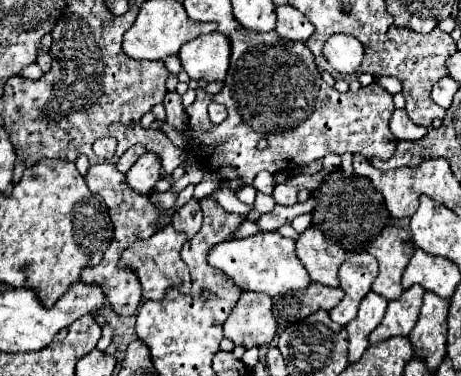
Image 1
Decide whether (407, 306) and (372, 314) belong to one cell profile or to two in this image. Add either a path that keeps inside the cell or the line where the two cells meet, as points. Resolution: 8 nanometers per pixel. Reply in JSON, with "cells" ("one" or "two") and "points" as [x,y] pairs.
{"cells":"two","points":[[369,345],[370,333],[382,323],[389,302]]}

